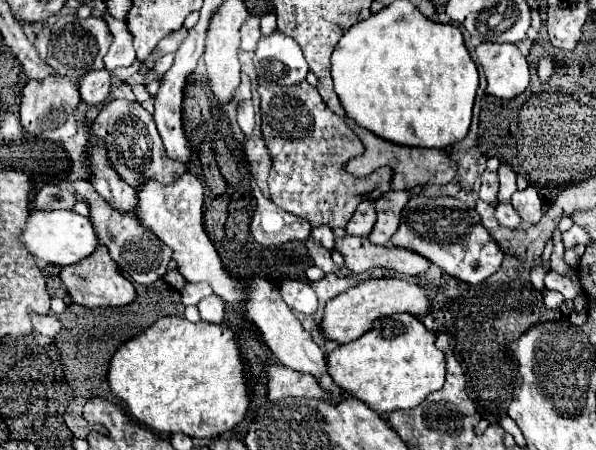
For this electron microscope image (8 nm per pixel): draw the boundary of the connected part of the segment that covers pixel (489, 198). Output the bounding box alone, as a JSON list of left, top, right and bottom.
[480,171,498,205]

